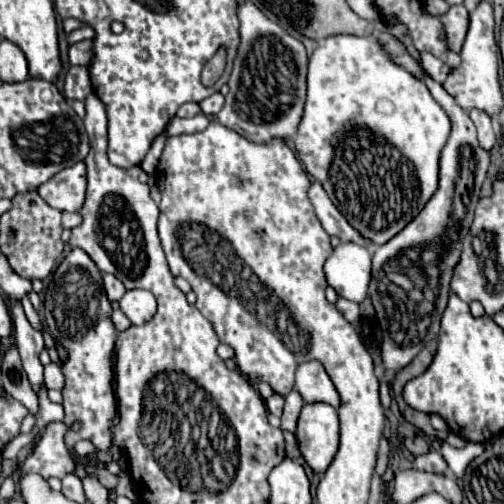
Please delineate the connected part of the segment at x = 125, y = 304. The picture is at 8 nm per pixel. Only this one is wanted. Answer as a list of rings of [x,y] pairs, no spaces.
[[[129,290],[119,300],[119,308],[131,320],[131,324],[141,326],[153,318],[157,310],[157,302],[155,296],[147,290]]]

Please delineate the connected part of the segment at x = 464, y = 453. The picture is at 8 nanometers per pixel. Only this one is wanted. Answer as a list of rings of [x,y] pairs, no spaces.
[[[443,442],[441,454],[443,454],[445,462],[449,464],[451,472],[453,472],[457,478],[461,478],[463,472],[465,472],[465,468],[467,468],[467,464],[469,464],[473,458],[477,458],[483,450],[485,450],[485,446],[483,446],[483,444],[475,444],[475,442],[467,442],[463,448],[453,448],[453,446],[449,446],[447,442]]]

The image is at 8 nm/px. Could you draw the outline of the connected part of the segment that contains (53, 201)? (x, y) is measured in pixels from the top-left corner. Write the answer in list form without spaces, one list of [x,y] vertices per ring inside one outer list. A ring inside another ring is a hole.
[[[79,162],[71,168],[61,170],[49,182],[39,186],[41,198],[59,212],[79,212],[85,202],[85,164]]]

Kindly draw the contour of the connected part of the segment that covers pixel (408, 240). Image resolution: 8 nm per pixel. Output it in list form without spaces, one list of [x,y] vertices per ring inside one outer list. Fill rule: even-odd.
[[[423,74],[423,82],[429,88],[431,96],[441,104],[441,108],[451,118],[453,130],[451,130],[451,136],[449,136],[443,152],[441,152],[437,192],[425,204],[421,214],[417,214],[417,218],[413,218],[413,222],[409,222],[409,226],[405,226],[405,230],[401,230],[389,242],[379,246],[373,254],[369,296],[373,300],[379,326],[383,328],[381,358],[383,358],[385,372],[379,378],[383,408],[389,408],[389,402],[391,402],[389,384],[391,384],[393,376],[401,368],[405,368],[425,348],[425,344],[431,342],[439,332],[439,322],[441,322],[441,316],[443,316],[443,310],[445,310],[447,298],[449,298],[449,280],[453,276],[453,266],[459,260],[461,244],[469,232],[469,226],[473,222],[473,210],[475,210],[475,202],[465,202],[465,214],[455,216],[453,196],[455,196],[457,178],[461,176],[459,152],[461,152],[461,148],[467,148],[467,146],[471,150],[483,150],[477,142],[477,132],[475,132],[475,126],[473,126],[469,114],[461,106],[457,106],[455,98],[427,74]],[[423,256],[437,256],[437,264],[425,262]],[[387,272],[395,272],[397,276],[405,278],[407,282],[413,282],[413,290],[407,288],[403,292],[391,292],[393,286],[395,288],[399,288],[399,286],[389,280]],[[435,272],[439,272],[439,276]]]

